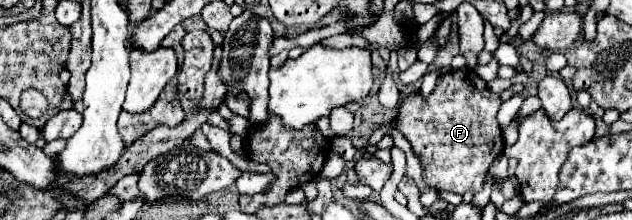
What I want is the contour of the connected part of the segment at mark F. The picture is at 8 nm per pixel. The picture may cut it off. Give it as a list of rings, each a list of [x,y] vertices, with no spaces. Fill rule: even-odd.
[[[474,71],[467,75],[441,75],[429,97],[411,93],[401,99],[397,129],[405,135],[419,157],[429,187],[453,193],[481,191],[489,165],[505,147],[501,127],[495,119],[499,105],[499,95],[489,91],[487,83]]]

